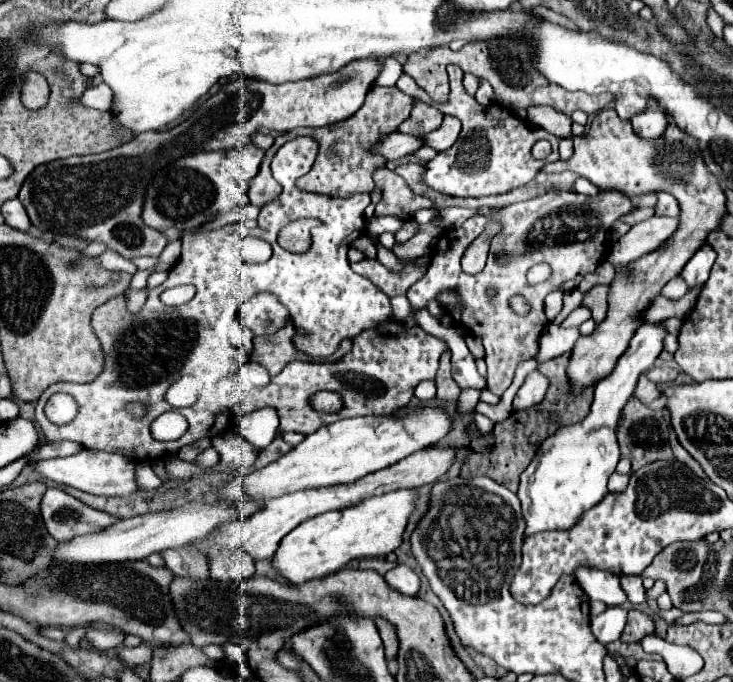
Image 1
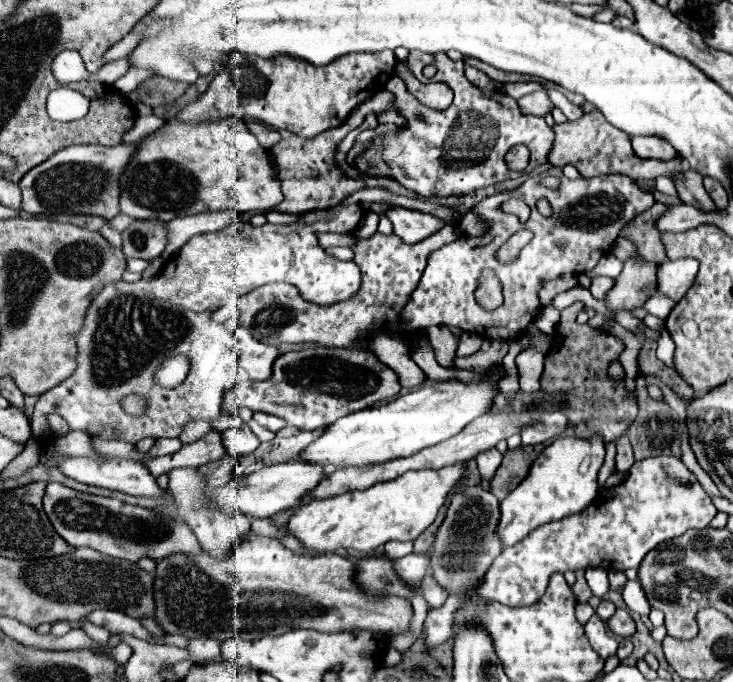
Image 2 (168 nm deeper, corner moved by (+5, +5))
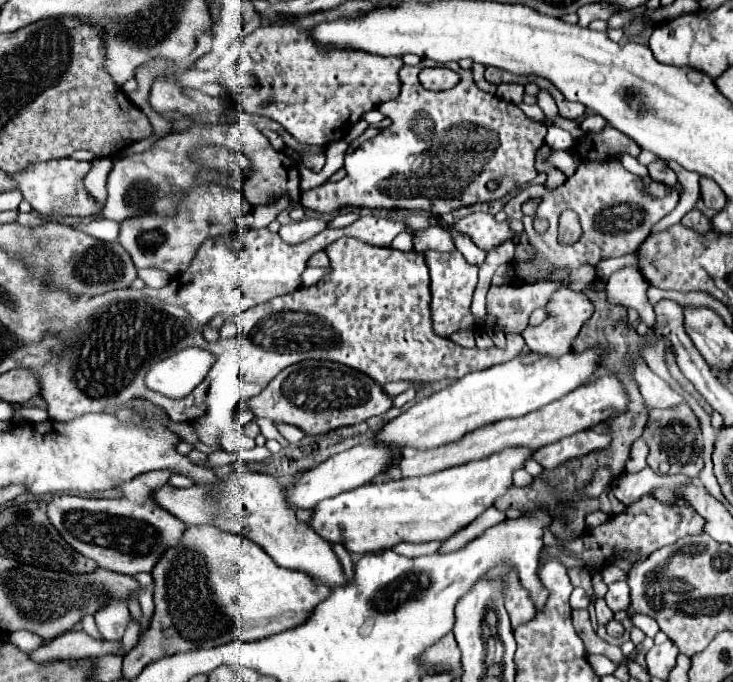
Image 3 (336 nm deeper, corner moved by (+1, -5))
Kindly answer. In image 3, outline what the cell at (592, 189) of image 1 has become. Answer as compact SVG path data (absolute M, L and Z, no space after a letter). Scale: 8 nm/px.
M570 148L570 150L556 150L556 152L552 152L550 162L552 162L556 168L560 168L566 176L572 176L576 171L576 166L580 164L580 160L576 158L576 154L574 154L572 148Z

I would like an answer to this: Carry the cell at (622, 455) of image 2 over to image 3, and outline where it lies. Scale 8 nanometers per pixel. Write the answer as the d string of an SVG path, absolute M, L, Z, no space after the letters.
M638 438L632 446L630 458L626 462L626 472L640 472L646 466L646 454L648 454L648 446L642 438Z

